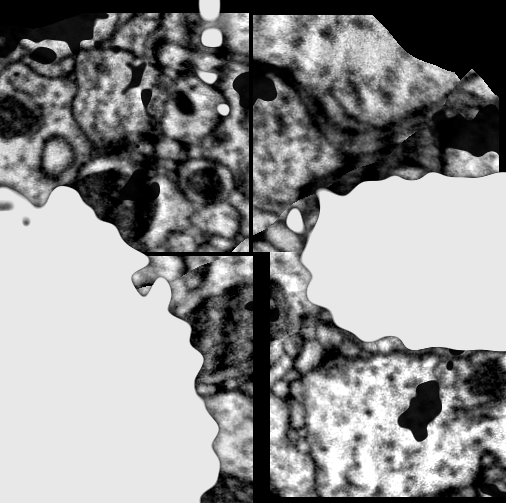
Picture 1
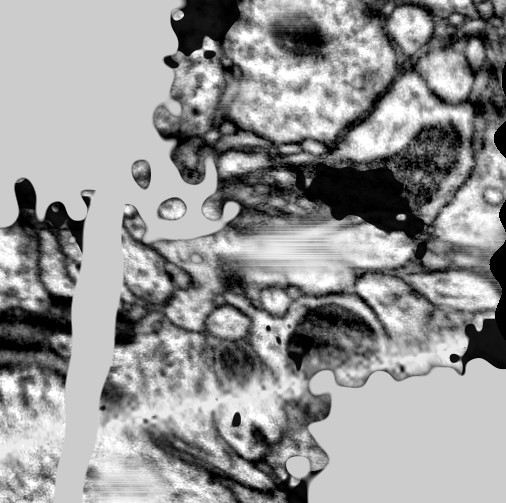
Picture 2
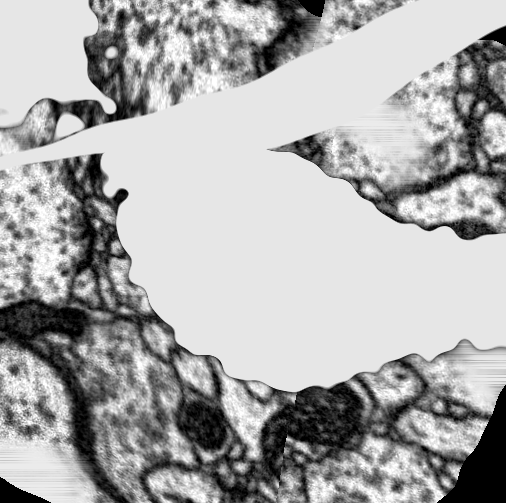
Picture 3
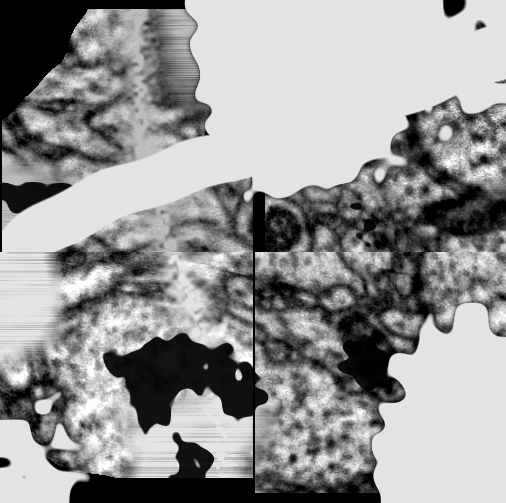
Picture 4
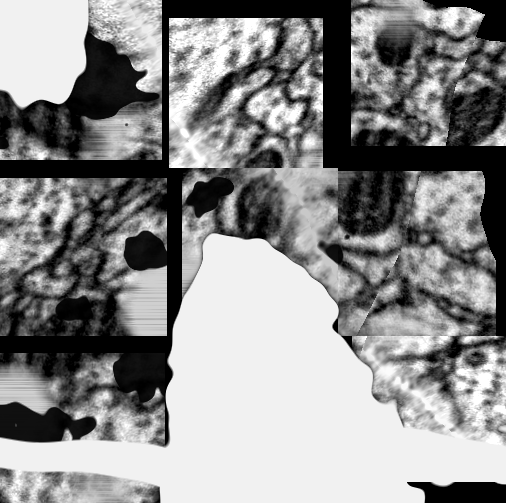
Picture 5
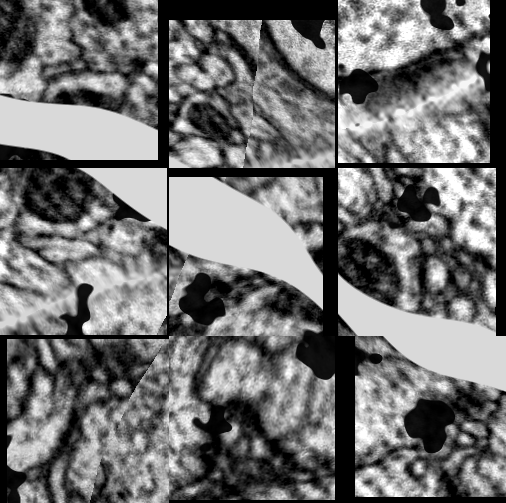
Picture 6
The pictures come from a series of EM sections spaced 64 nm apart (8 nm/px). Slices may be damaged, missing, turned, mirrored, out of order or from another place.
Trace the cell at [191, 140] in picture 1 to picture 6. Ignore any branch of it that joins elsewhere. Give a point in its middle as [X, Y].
[213, 71]

